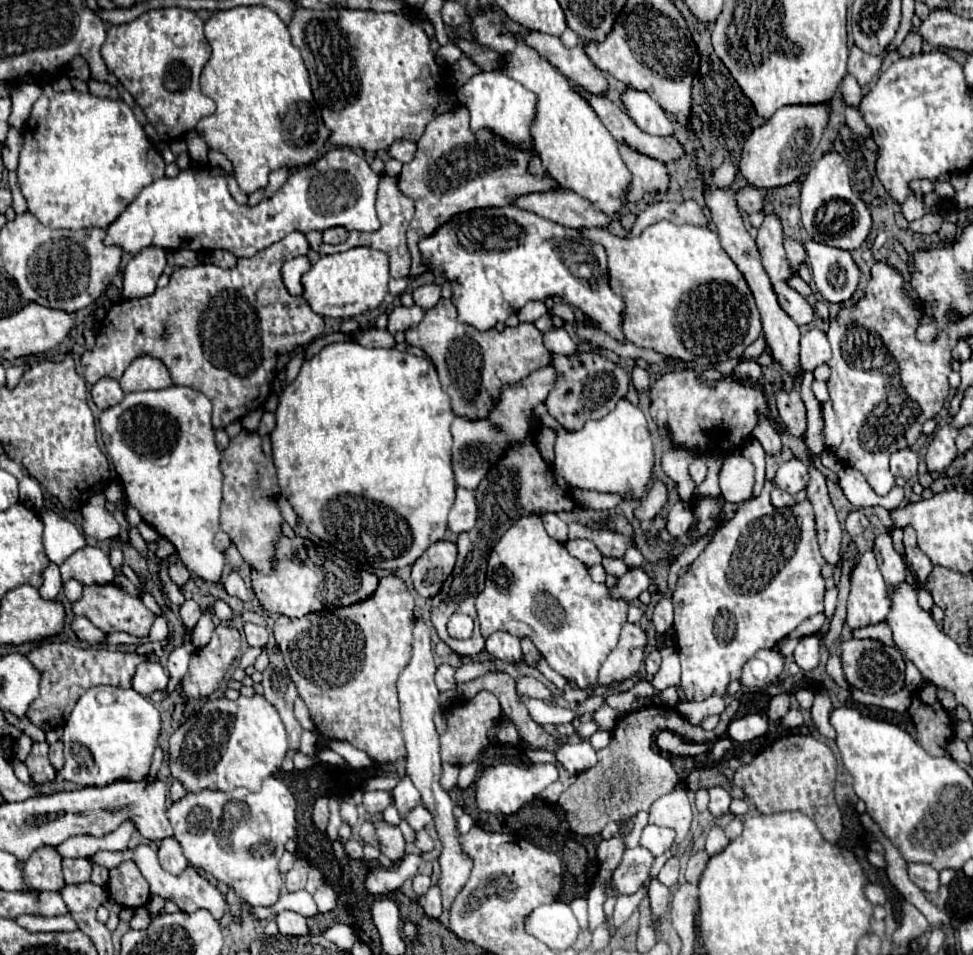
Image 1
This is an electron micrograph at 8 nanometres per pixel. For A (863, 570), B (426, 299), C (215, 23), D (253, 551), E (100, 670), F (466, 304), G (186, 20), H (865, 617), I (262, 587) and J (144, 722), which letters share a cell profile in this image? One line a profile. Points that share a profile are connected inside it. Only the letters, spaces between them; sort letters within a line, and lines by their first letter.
A H
B
C
D
E
F
G
I
J

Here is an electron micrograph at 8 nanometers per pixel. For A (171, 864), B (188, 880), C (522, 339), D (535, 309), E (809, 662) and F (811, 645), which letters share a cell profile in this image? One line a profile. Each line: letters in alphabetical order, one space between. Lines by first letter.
A
B
C
D
E F

